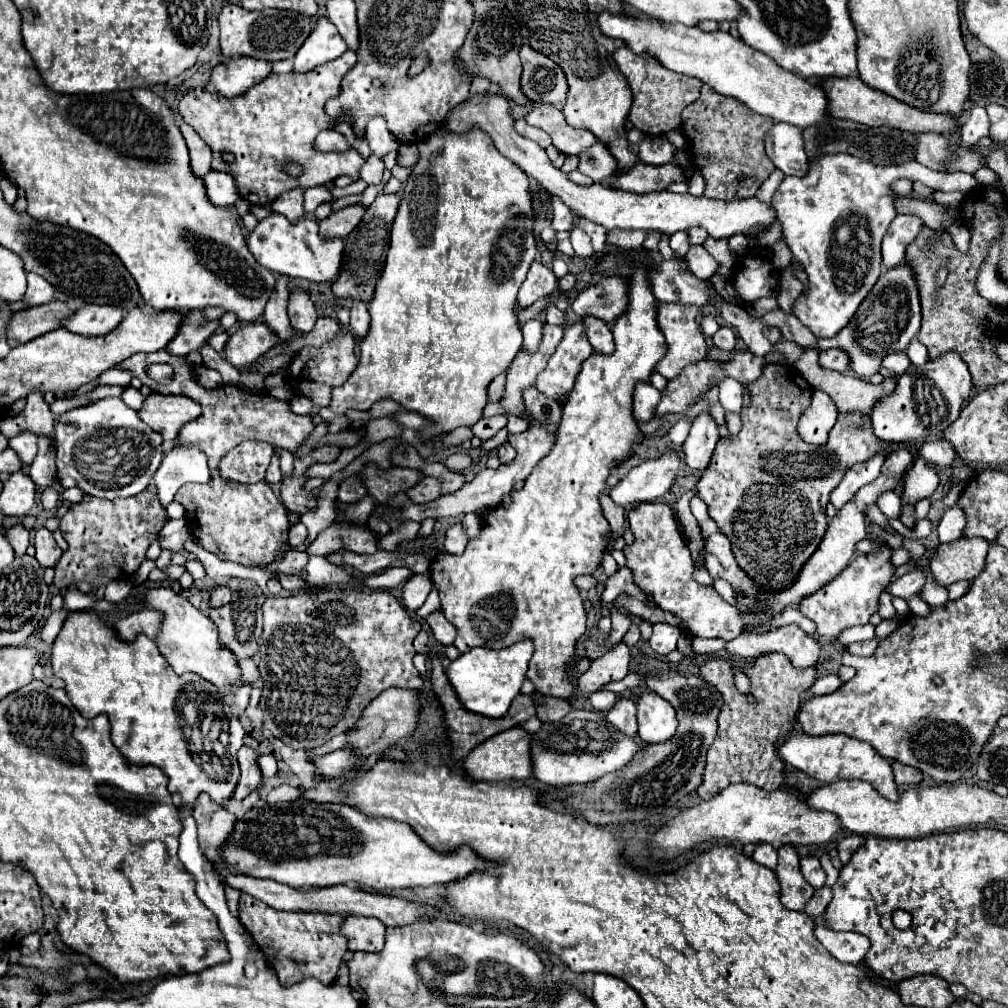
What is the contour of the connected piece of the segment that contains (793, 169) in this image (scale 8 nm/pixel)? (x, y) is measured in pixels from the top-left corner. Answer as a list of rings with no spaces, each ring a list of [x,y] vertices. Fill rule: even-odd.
[[[774,123],[766,135],[766,153],[784,175],[802,177],[808,169],[802,131],[796,125]]]

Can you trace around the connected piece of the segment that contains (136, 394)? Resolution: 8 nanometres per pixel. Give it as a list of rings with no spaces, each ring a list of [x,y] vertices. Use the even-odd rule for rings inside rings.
[[[124,387],[124,391],[122,391],[122,401],[126,403],[126,405],[130,405],[132,409],[140,409],[142,407],[142,401],[144,401],[144,397],[142,397],[142,393],[138,391],[138,389],[134,389],[134,387]]]

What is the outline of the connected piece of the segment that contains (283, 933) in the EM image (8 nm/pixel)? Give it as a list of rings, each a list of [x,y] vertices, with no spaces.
[[[240,899],[238,919],[248,929],[252,939],[262,947],[268,963],[274,967],[282,985],[294,985],[308,977],[320,979],[324,985],[332,985],[346,953],[346,937],[340,935],[340,923],[346,915],[278,911],[258,899]]]

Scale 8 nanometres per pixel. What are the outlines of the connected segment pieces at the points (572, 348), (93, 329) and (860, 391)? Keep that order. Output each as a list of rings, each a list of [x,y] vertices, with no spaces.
[[[582,321],[566,327],[556,353],[550,357],[546,369],[538,375],[536,389],[546,397],[562,403],[574,387],[574,379],[580,371],[582,361],[588,359],[592,351],[594,349],[588,345]]]
[[[84,305],[66,323],[66,329],[78,335],[106,335],[122,321],[122,309],[112,305]]]
[[[806,349],[802,359],[796,363],[796,369],[802,373],[802,377],[814,389],[820,389],[820,391],[828,393],[832,397],[832,401],[836,403],[840,413],[850,413],[850,411],[870,413],[870,407],[874,405],[874,401],[880,399],[882,395],[892,393],[892,389],[894,389],[894,379],[892,377],[886,377],[880,385],[872,385],[872,383],[868,383],[868,381],[864,381],[856,375],[850,375],[850,373],[838,373],[838,371],[832,371],[832,369],[822,369],[822,365],[818,365],[818,351],[816,349]]]

